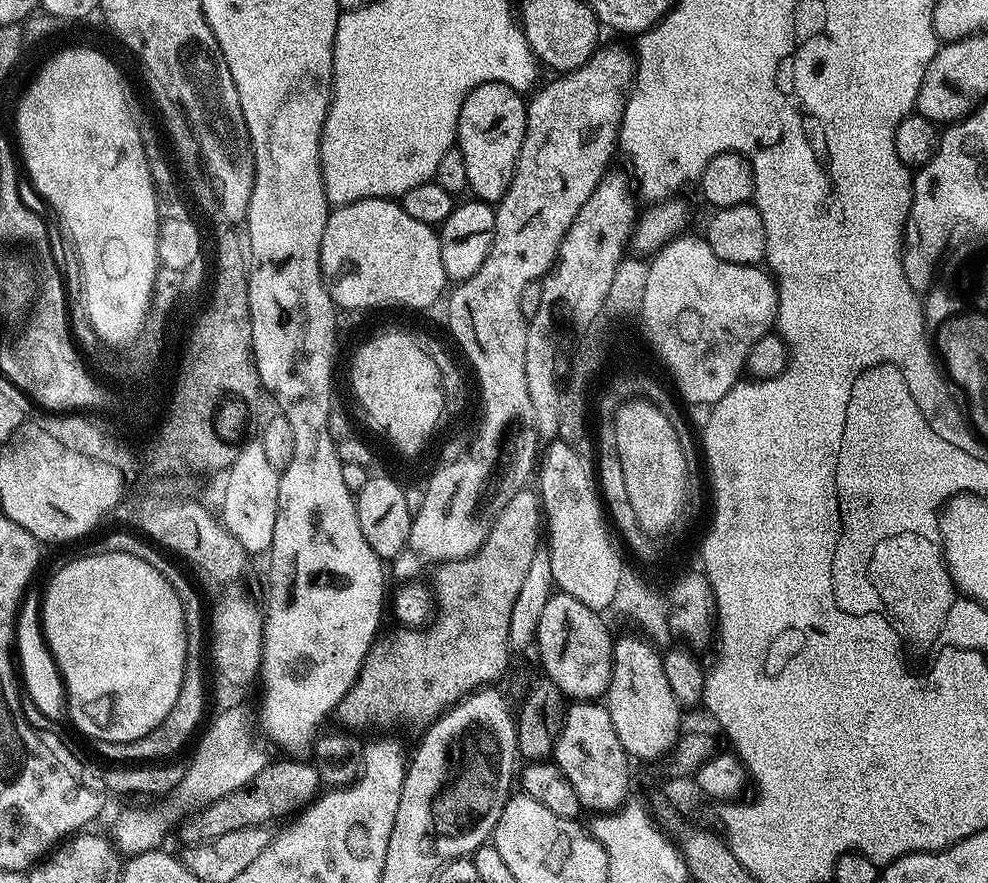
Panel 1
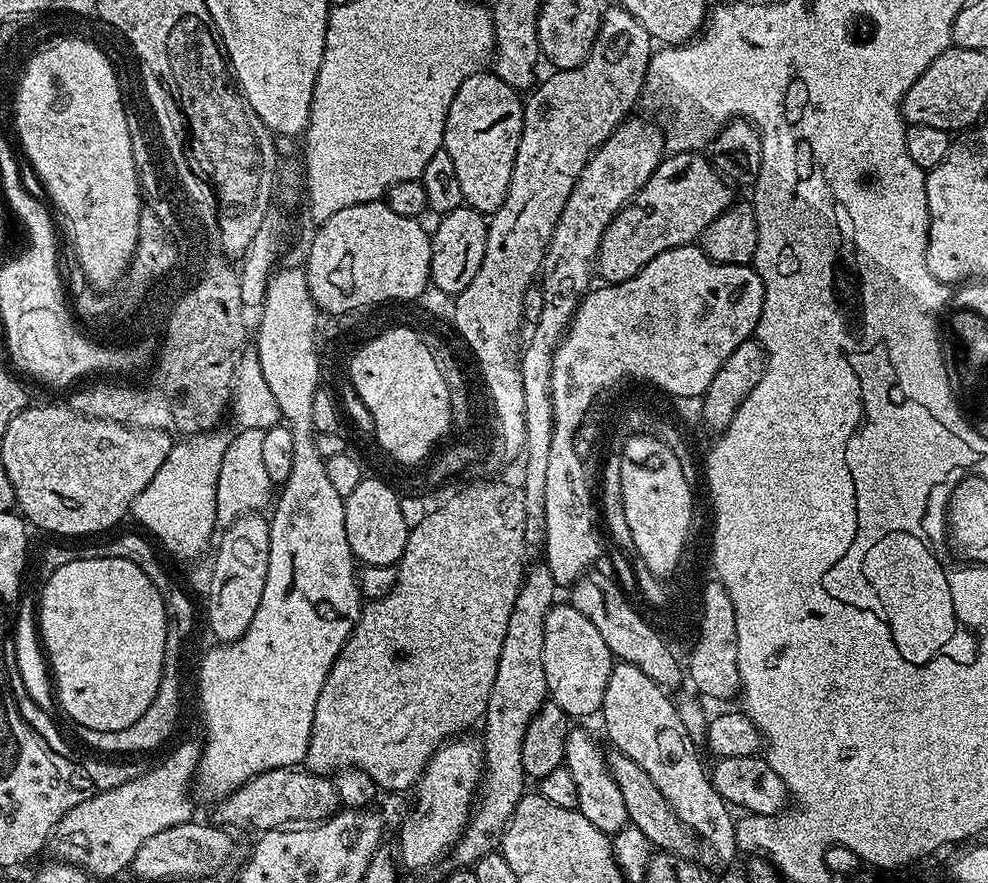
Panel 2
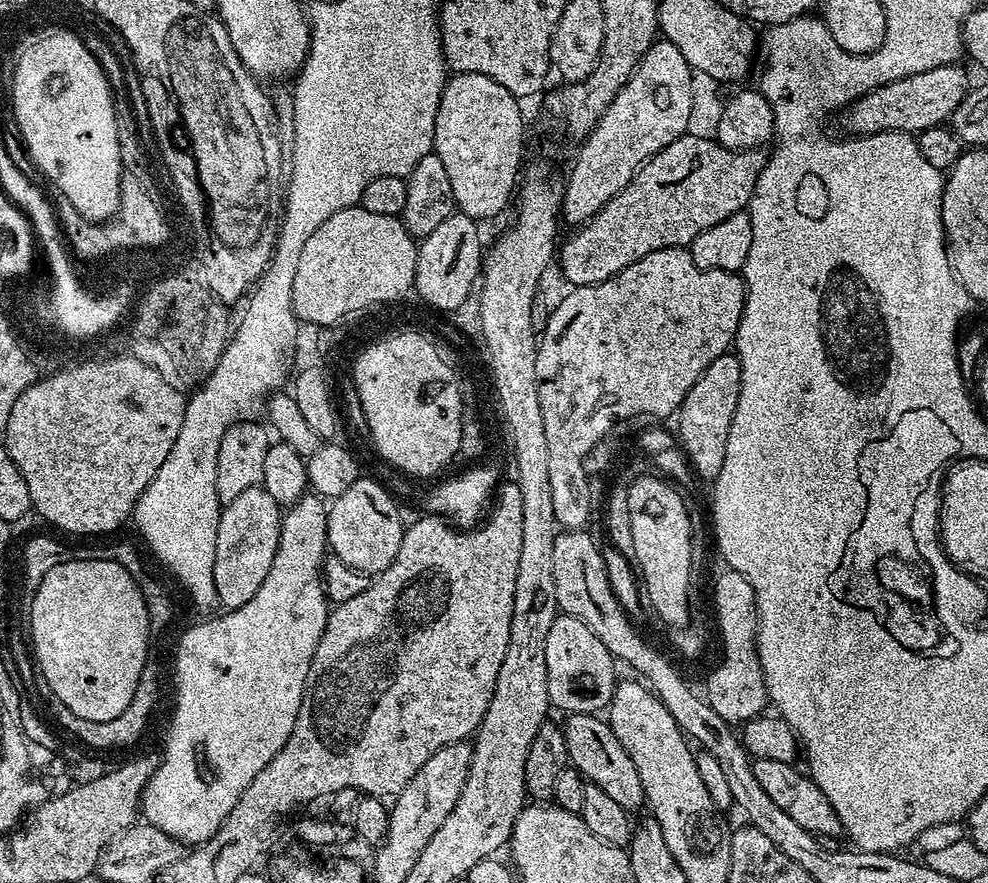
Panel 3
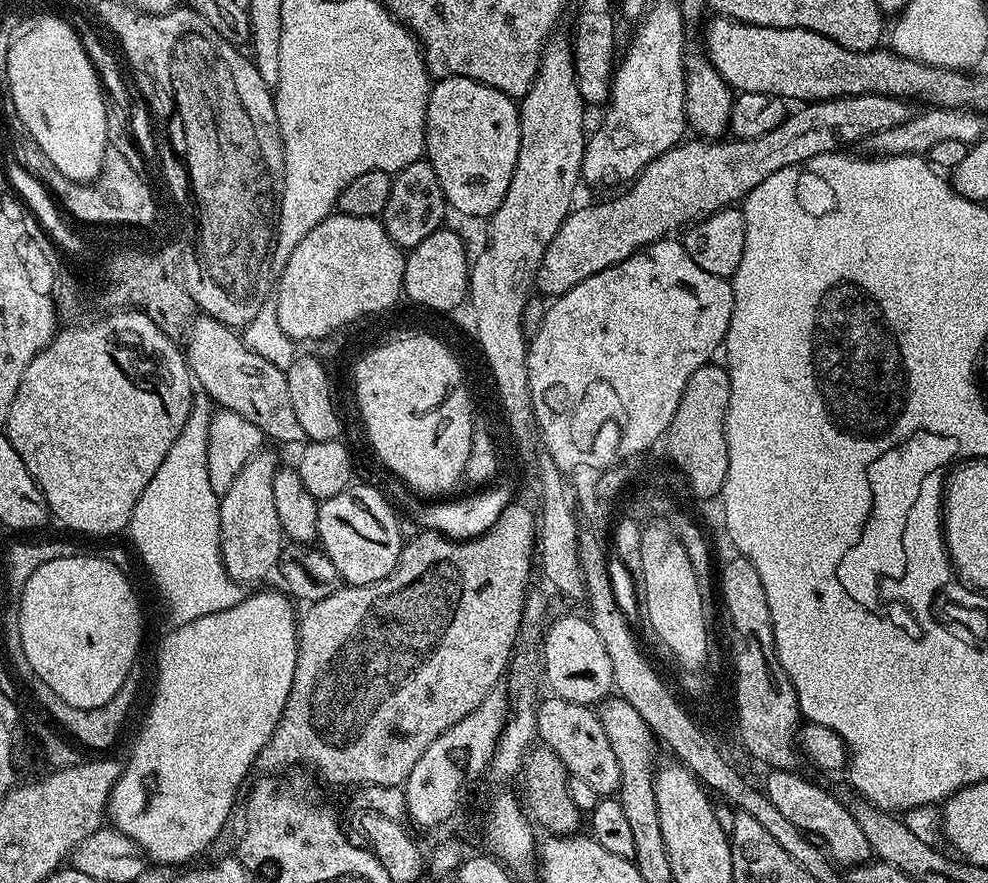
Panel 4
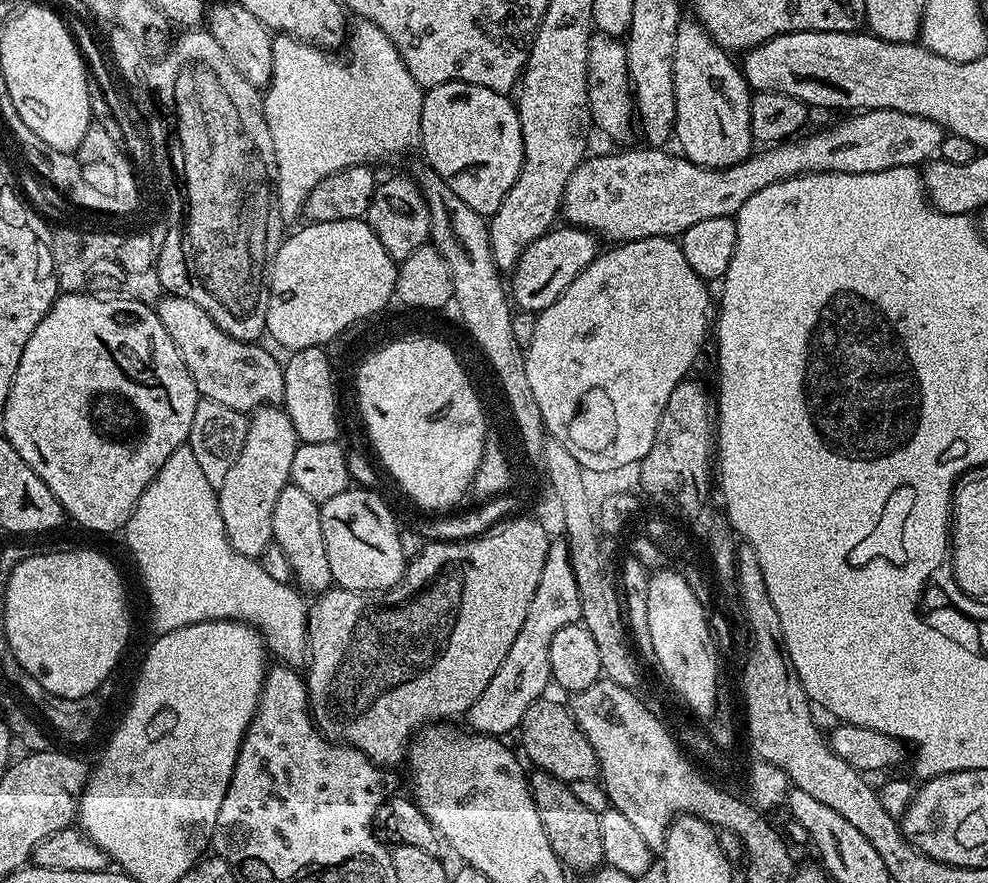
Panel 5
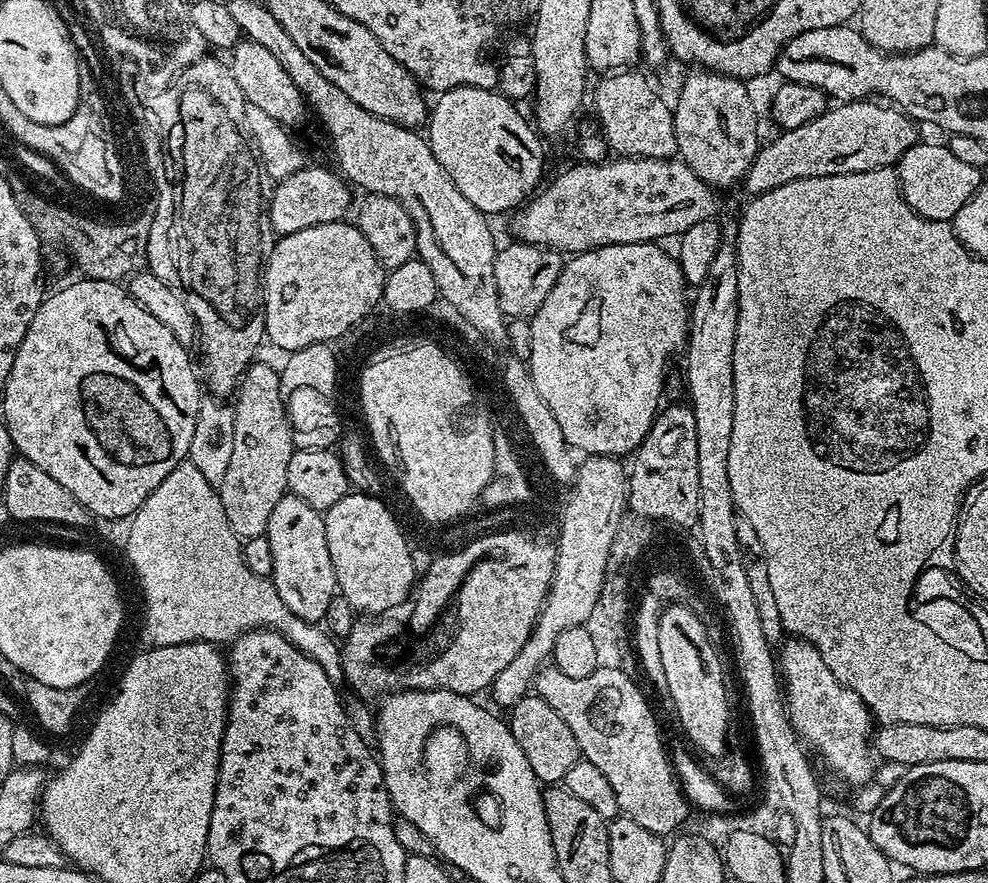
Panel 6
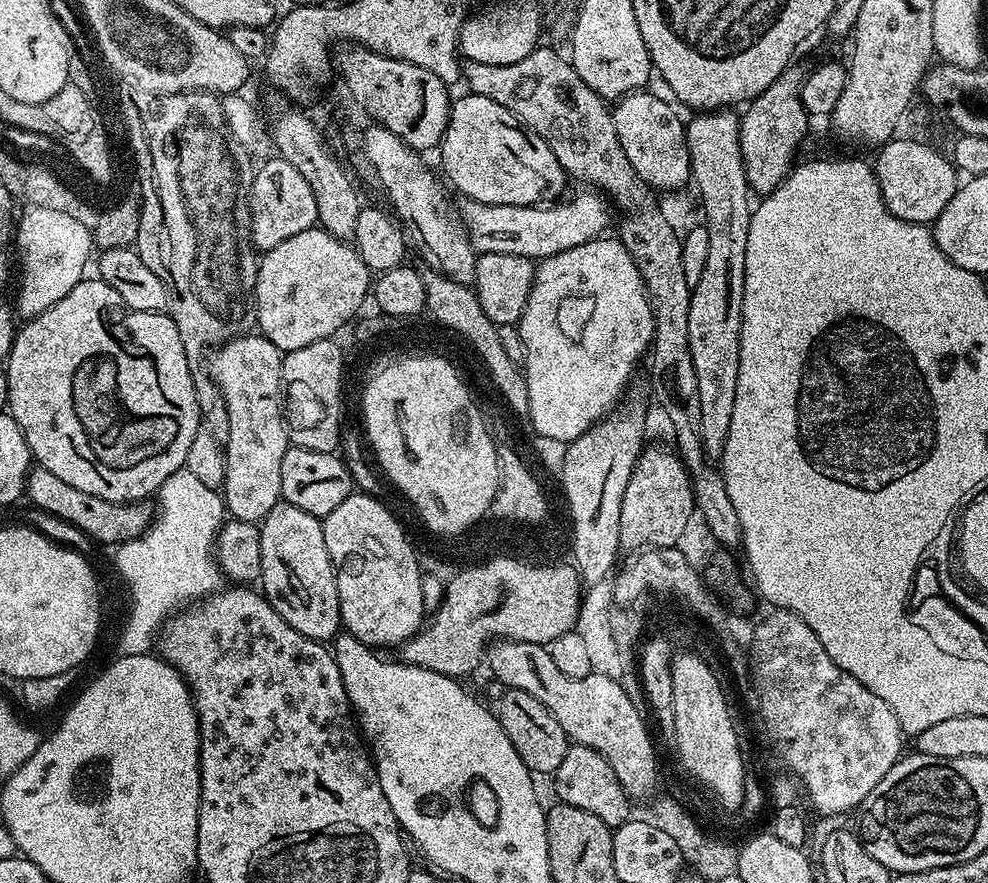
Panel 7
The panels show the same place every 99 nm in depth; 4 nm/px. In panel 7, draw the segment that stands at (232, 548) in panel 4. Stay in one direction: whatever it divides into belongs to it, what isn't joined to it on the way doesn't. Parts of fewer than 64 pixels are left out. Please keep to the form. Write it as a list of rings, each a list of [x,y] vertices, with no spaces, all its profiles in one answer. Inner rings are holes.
[[[245,334],[236,337],[235,340],[227,341],[215,349],[211,353],[210,359],[206,364],[206,371],[212,380],[218,386],[218,390],[222,394],[222,398],[226,400],[226,414],[230,414],[230,434],[226,441],[224,451],[225,476],[222,485],[222,499],[227,515],[234,520],[256,524],[266,518],[266,514],[270,514],[270,510],[274,510],[276,504],[281,503],[280,491],[282,490],[282,458],[286,454],[286,450],[290,446],[288,438],[288,425],[286,423],[286,405],[282,399],[282,381],[280,379],[280,366],[282,363],[282,353],[280,349],[275,348],[263,334]]]

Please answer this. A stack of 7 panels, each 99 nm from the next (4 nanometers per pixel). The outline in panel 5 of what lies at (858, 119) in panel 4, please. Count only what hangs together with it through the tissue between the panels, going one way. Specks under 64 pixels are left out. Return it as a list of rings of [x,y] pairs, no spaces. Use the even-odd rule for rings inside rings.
[[[575,226],[553,227],[546,234],[542,234],[518,258],[516,267],[511,269],[512,284],[510,280],[510,300],[519,311],[535,314],[546,310],[555,300],[564,293],[566,286],[594,262],[598,255],[597,237],[587,232],[585,228]]]

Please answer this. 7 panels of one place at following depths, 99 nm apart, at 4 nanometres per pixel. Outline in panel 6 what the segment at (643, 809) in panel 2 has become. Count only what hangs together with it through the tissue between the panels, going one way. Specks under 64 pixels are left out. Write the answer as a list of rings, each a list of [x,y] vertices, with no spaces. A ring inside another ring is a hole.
[[[529,694],[523,696],[507,713],[508,729],[514,734],[514,742],[522,746],[522,754],[526,754],[526,762],[530,762],[530,770],[540,779],[541,785],[556,786],[563,781],[565,774],[582,759],[578,742],[574,742],[574,733],[541,696]]]

